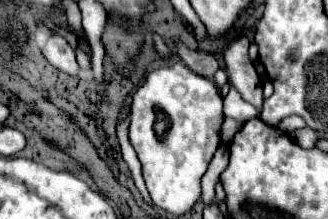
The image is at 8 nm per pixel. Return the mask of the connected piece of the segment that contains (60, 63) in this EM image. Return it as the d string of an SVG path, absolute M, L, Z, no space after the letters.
M50 35L42 53L54 67L66 71L68 75L78 75L78 63L74 57L74 49L60 35Z

